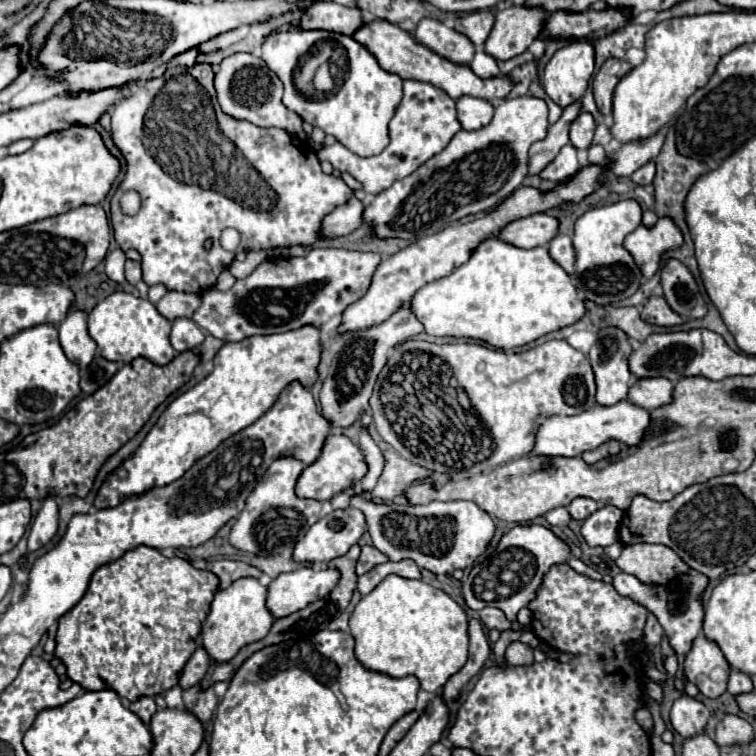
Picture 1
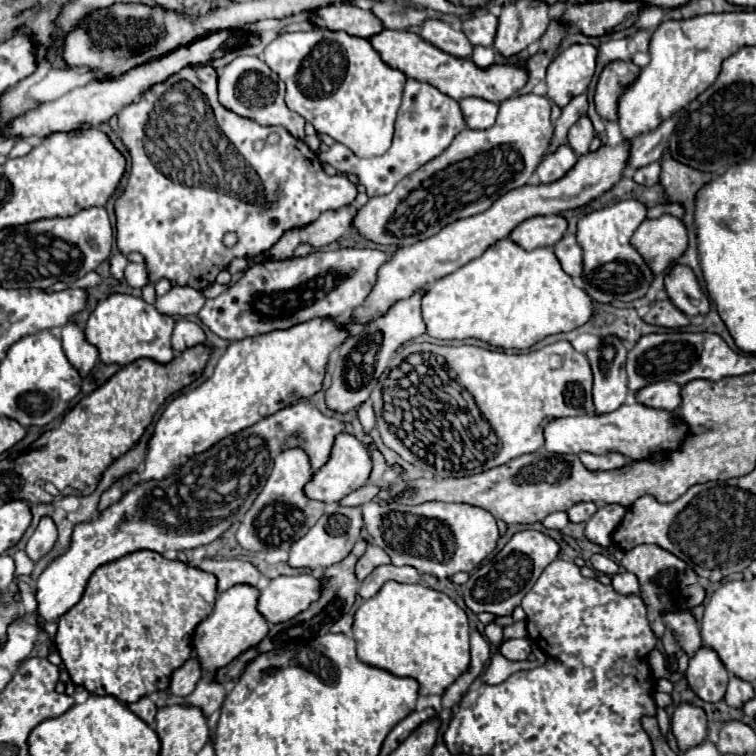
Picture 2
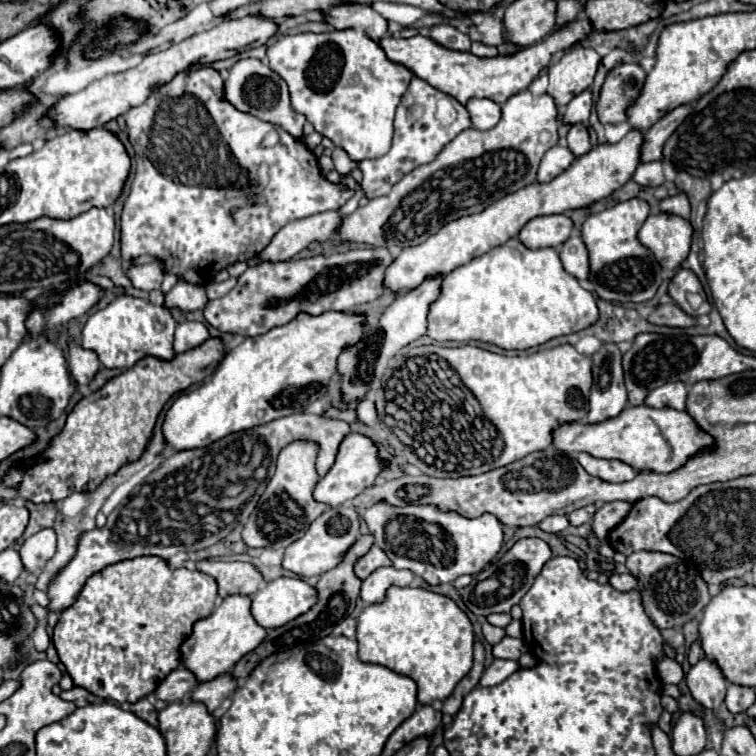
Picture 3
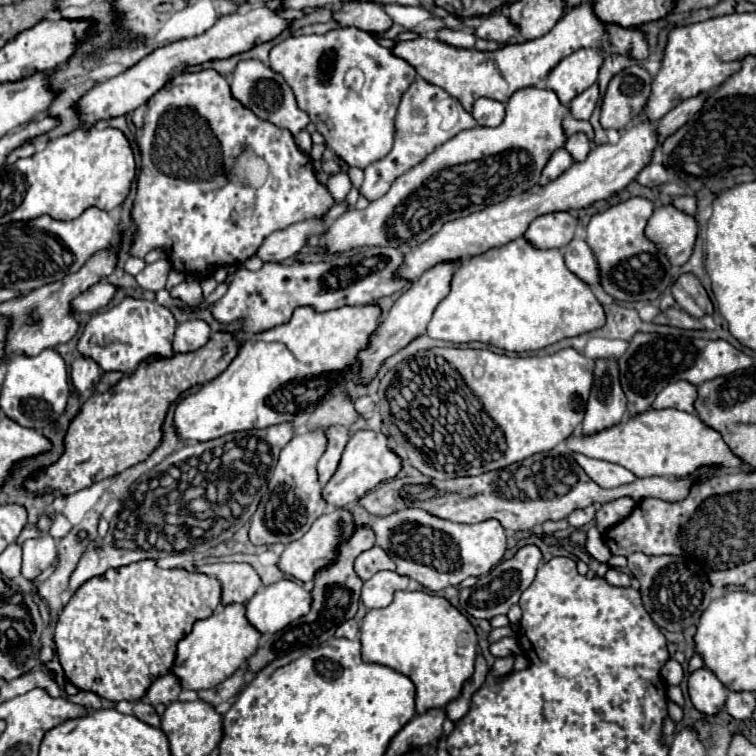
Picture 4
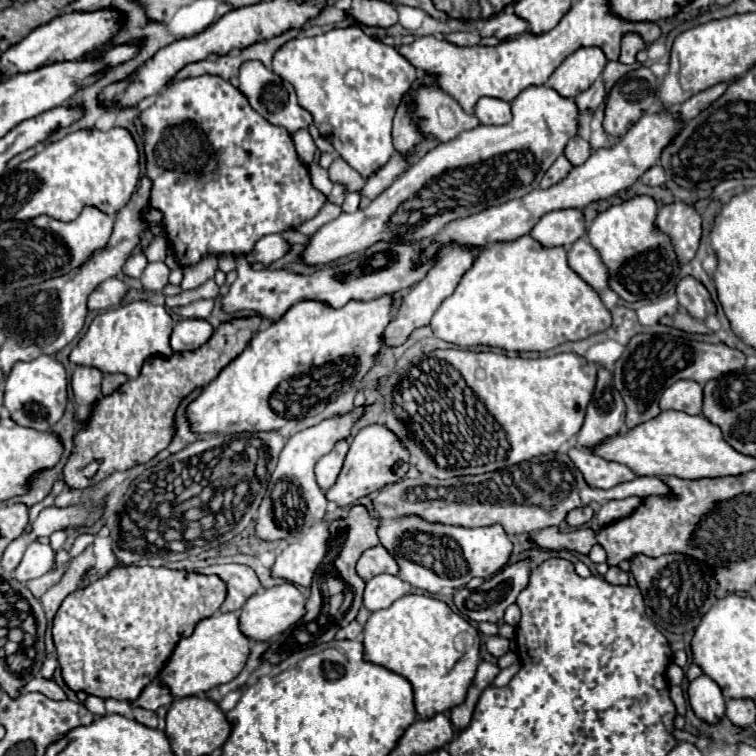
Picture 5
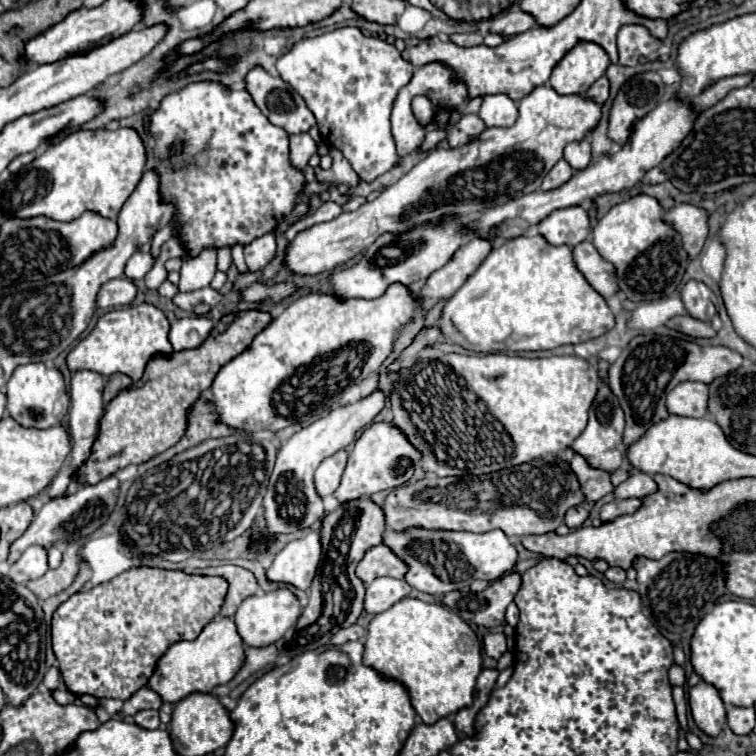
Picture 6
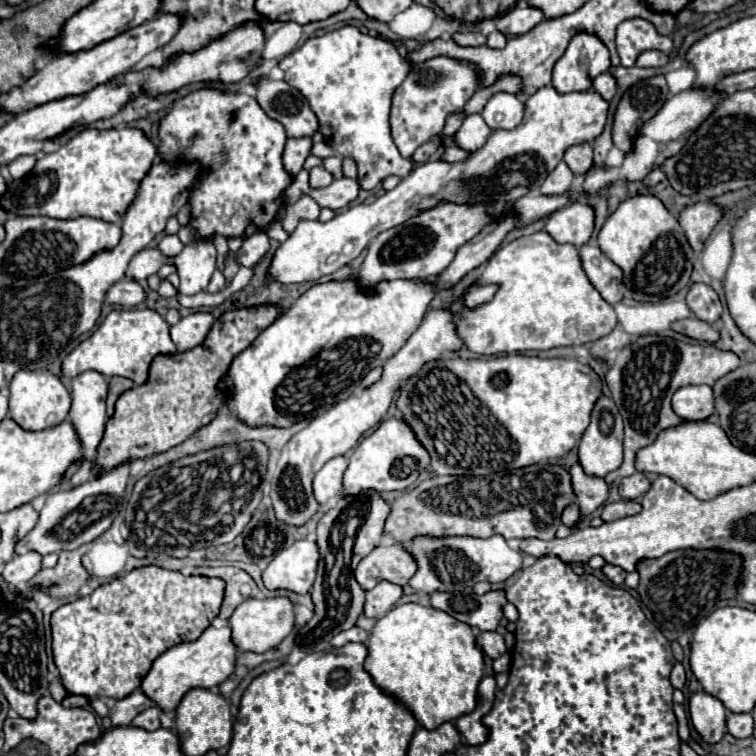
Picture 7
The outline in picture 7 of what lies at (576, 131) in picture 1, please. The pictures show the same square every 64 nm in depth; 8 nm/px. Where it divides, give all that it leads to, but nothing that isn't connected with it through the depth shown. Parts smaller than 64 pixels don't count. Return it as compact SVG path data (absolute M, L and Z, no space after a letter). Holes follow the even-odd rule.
M588 142L570 146L564 154L564 162L574 174L586 174L592 168L592 146Z

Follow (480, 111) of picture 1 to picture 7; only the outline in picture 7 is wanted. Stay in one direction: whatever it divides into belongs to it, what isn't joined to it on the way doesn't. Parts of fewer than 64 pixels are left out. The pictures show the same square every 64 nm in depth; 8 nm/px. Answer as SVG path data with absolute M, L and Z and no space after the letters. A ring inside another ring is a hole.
M508 92L494 94L482 110L482 118L492 130L498 128L514 130L520 124L522 116L524 116L524 102L516 94Z

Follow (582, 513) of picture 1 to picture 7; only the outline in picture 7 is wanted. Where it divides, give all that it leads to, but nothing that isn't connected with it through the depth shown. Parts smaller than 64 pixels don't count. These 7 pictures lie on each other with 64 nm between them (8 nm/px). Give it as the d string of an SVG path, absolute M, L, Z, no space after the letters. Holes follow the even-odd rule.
M576 502L570 504L570 506L564 510L564 514L562 514L562 522L564 522L568 528L574 528L574 526L580 522L580 508L578 508Z

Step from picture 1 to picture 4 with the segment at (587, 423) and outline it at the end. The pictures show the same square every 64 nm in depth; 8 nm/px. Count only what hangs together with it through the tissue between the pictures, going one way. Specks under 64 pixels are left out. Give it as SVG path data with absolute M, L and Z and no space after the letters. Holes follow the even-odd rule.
M664 408L664 410L650 410L640 412L638 416L630 416L628 420L614 424L610 428L604 428L602 432L584 436L584 434L572 434L566 438L566 446L570 452L580 452L590 458L616 462L624 468L628 468L636 476L690 476L698 466L714 466L720 464L724 468L742 468L744 464L740 458L736 458L720 434L702 420L698 420L696 414L680 412L676 408Z

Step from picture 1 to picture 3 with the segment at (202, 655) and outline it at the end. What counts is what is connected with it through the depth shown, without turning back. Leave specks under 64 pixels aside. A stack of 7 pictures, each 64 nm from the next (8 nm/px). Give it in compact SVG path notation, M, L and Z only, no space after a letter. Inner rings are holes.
M180 666L180 668L172 670L172 672L158 684L156 696L158 696L160 700L164 700L164 702L178 702L178 700L182 700L190 690L194 690L196 686L198 686L196 676L194 676L188 668Z

